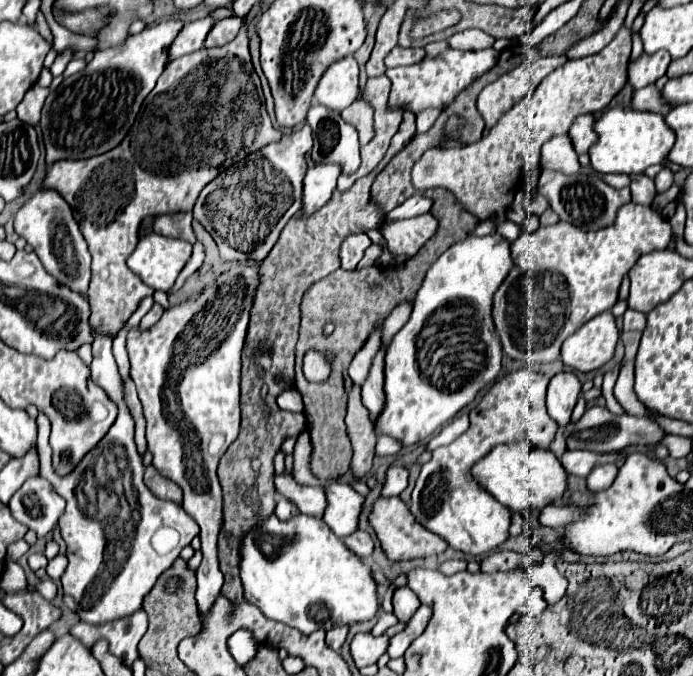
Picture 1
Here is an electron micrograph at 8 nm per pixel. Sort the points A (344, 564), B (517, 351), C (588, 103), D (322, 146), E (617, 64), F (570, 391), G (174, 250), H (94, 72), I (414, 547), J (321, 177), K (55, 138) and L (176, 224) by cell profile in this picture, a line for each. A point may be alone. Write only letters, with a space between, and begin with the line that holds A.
A
B
C E
D
F
G
H K
I
J
L

